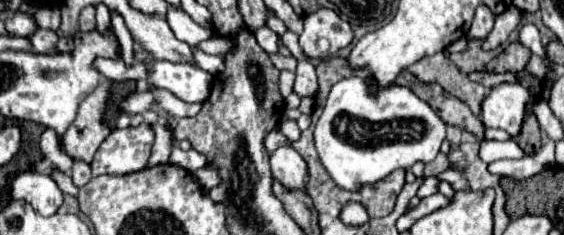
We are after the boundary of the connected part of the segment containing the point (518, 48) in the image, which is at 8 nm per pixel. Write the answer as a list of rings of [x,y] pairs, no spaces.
[[[512,42],[502,54],[498,54],[492,62],[488,62],[488,72],[520,72],[530,60],[530,50],[520,42]]]

